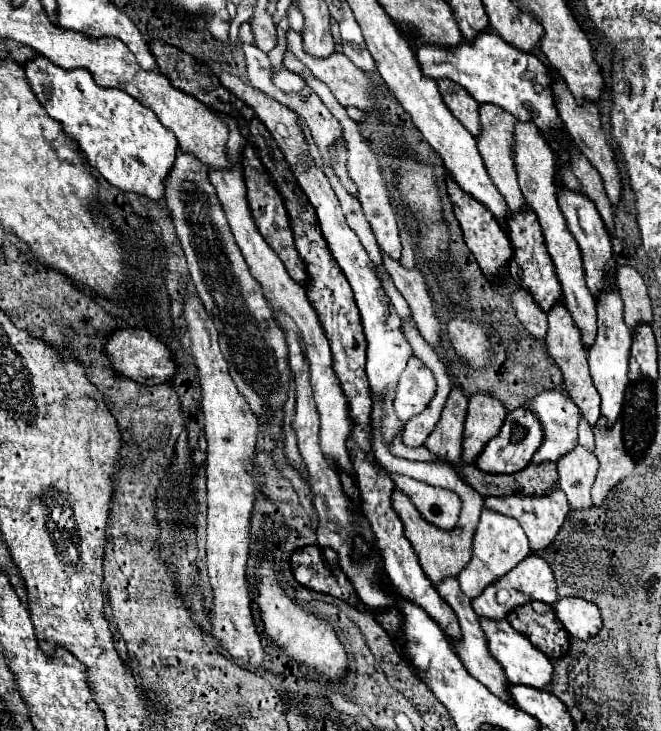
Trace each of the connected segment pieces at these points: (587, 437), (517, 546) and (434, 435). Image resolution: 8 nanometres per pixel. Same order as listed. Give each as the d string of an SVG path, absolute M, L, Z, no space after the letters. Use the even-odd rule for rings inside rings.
M580 415L580 423L578 423L578 437L580 443L586 445L588 449L594 449L594 435L592 435L592 425L586 421L584 415Z
M482 509L480 515L480 523L478 529L474 533L474 543L472 543L472 559L470 563L458 573L458 581L462 591L474 599L476 595L480 595L480 591L484 591L486 585L494 583L496 579L500 579L504 573L508 573L510 569L514 569L524 557L528 557L530 553L530 545L528 539L520 527L520 523L508 515L502 515L498 511L490 511L490 509Z
M452 385L452 393L446 401L442 417L424 443L424 447L430 453L452 465L462 463L462 433L464 433L466 405L468 399L464 395L464 389L460 385Z

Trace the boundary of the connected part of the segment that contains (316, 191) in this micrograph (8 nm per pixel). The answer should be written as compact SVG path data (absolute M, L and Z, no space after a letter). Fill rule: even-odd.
M300 155L298 163L292 167L296 179L298 179L298 185L302 187L304 195L308 197L308 201L312 203L312 207L316 209L316 215L318 215L318 221L320 221L320 229L322 229L322 235L330 247L330 253L332 257L336 259L336 263L340 265L342 273L346 275L350 287L352 287L352 293L354 293L354 301L356 301L356 307L360 309L360 317L362 317L362 327L364 327L364 335L366 335L366 343L368 343L368 349L366 349L366 373L368 373L368 381L370 381L370 389L372 393L384 393L388 389L388 395L386 395L386 401L384 401L384 421L382 421L382 435L384 435L384 441L390 443L392 437L402 429L402 423L400 419L396 417L396 413L392 411L392 399L394 399L394 389L396 389L396 383L412 355L412 347L410 343L406 341L404 333L402 333L402 321L400 317L396 315L396 311L392 311L392 303L388 303L388 295L382 287L382 281L376 273L376 269L372 267L372 261L366 253L366 249L362 247L360 239L356 237L356 233L348 227L346 219L344 219L344 213L340 209L340 201L338 197L334 195L326 175L322 173L322 169L314 167L304 155Z

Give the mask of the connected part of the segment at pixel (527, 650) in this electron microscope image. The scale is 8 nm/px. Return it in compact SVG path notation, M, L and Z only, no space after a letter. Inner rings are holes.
M480 617L480 627L486 635L490 655L502 665L510 683L522 683L522 685L530 685L530 687L536 687L536 689L544 689L546 685L550 685L552 671L554 671L552 661L542 651L532 647L532 643L524 635L514 631L506 619L494 621L494 619Z

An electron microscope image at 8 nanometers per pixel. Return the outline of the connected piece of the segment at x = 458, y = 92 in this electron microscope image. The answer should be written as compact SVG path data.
M438 79L440 95L452 115L472 133L480 133L480 119L478 119L478 101L458 83L450 79Z

